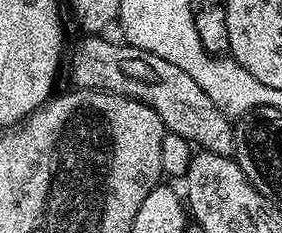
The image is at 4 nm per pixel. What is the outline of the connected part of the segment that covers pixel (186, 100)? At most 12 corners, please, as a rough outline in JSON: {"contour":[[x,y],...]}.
{"contour":[[121,41],[68,54],[79,90],[148,104],[198,150],[234,153],[234,127],[188,76]]}

